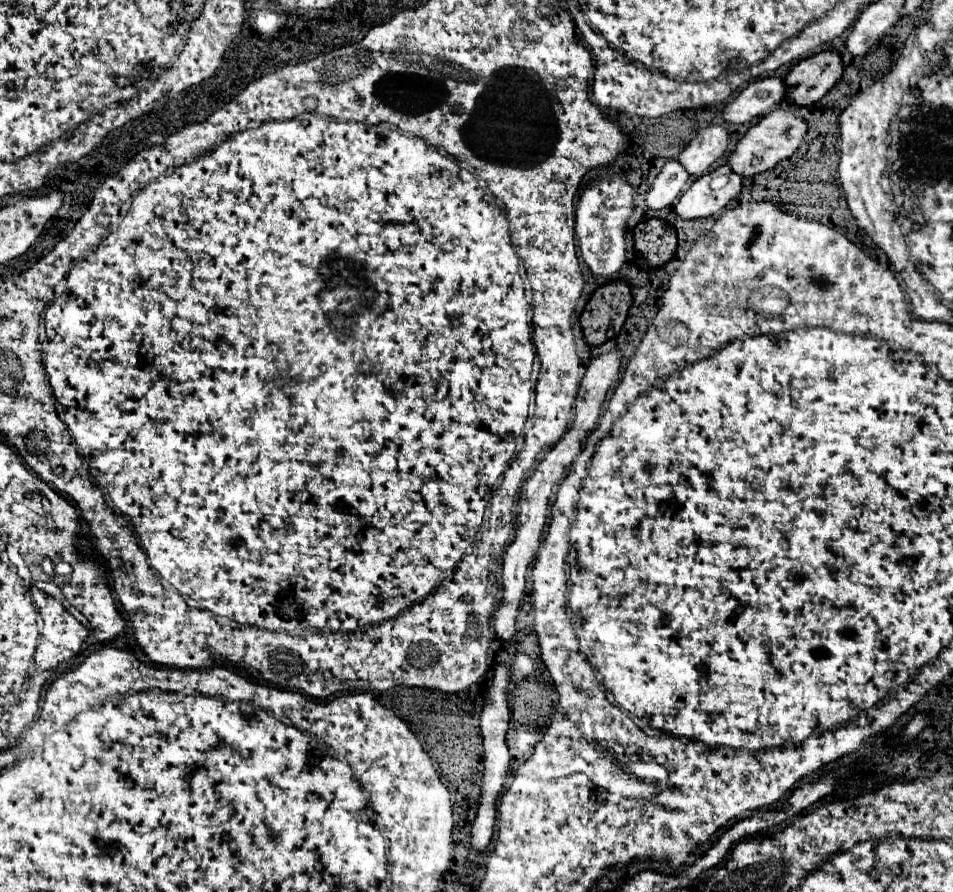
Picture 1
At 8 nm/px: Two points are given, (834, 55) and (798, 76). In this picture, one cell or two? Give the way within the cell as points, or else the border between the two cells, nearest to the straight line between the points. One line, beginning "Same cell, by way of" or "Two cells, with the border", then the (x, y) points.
Same cell, by way of (813, 61)

